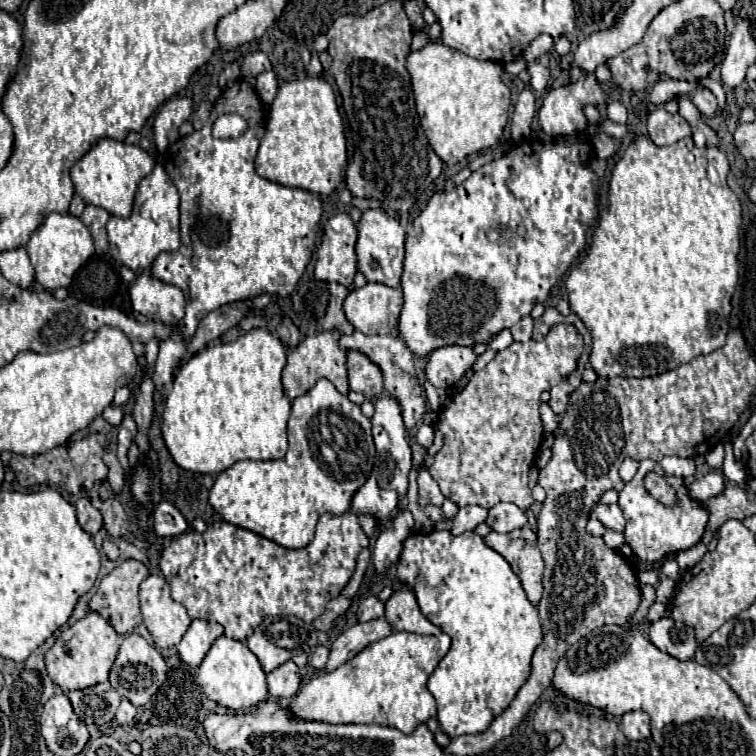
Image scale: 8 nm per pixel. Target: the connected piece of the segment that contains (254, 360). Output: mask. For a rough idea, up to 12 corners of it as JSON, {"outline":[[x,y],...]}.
{"outline":[[261,328],[173,378],[183,470],[283,458],[283,342]]}

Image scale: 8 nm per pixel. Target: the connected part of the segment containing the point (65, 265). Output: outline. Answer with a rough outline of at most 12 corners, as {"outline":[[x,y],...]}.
{"outline":[[49,214],[27,254],[45,290],[67,288],[93,256],[87,226]]}

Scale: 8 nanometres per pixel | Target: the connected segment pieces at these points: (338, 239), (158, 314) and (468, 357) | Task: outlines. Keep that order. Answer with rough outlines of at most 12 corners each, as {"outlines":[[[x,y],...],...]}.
{"outlines":[[[347,212],[325,224],[315,278],[351,286],[357,224]],[[137,272],[129,286],[133,310],[173,324],[185,314],[177,286]],[[467,346],[433,350],[427,380],[449,388],[475,364]]]}

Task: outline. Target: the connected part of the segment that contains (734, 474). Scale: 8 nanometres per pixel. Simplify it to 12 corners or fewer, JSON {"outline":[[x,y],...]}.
{"outline":[[731,442],[724,443],[724,477],[746,482],[744,467],[735,460]]}

